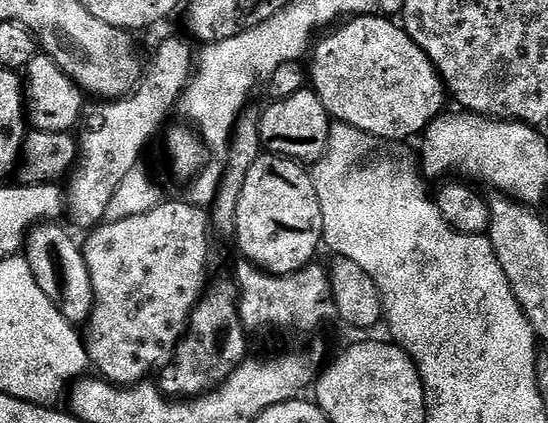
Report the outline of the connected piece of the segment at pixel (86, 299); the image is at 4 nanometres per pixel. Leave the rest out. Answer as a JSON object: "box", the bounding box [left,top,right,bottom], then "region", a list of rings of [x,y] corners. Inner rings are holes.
{"box":[23,221,93,326],"region":[[[43,221],[29,230],[23,246],[23,256],[31,267],[31,275],[35,275],[35,283],[39,283],[39,287],[43,287],[43,295],[47,295],[47,299],[51,299],[55,307],[59,307],[63,319],[67,319],[72,325],[84,326],[93,310],[93,288],[82,246],[78,242],[77,245],[73,242],[72,235],[61,226],[61,223]]]}

